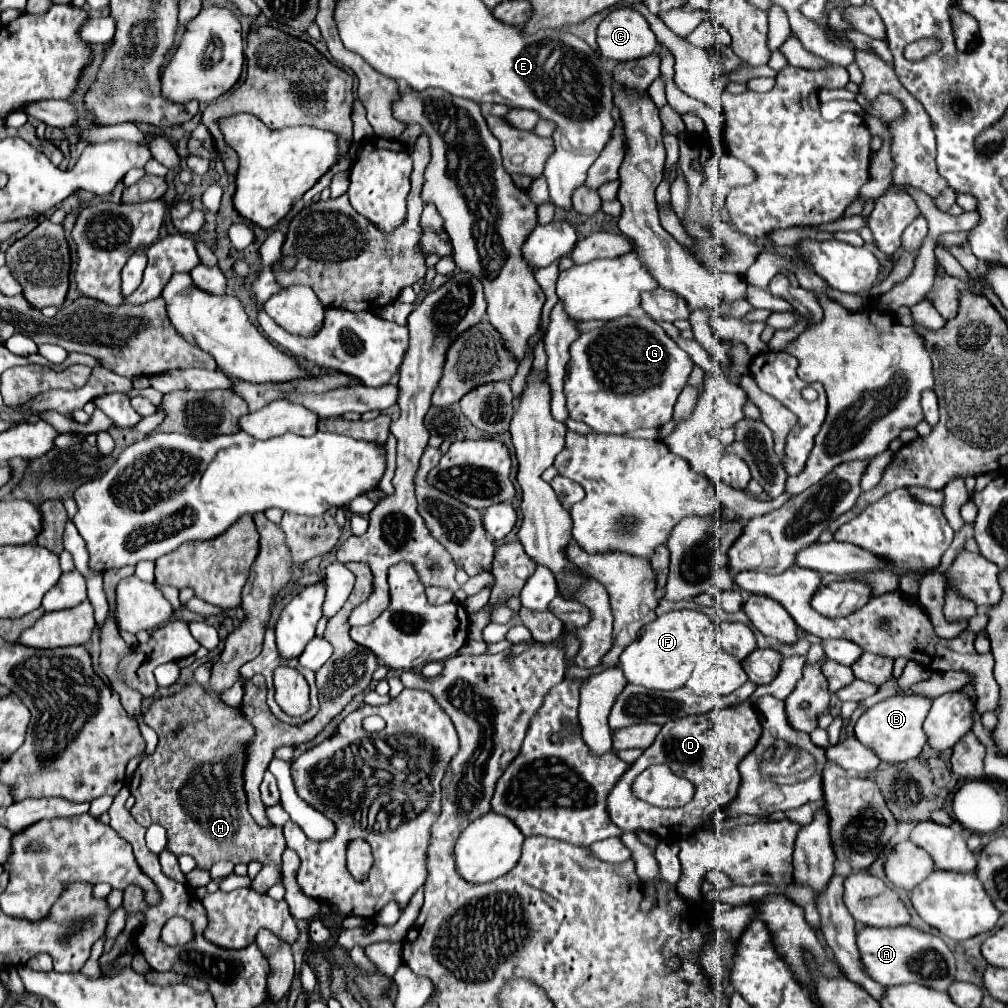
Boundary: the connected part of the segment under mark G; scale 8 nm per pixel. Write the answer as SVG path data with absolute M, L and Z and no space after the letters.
M618 317L608 321L604 327L588 331L570 345L570 361L566 365L564 395L570 419L582 421L596 433L632 433L642 427L662 427L672 419L672 409L682 387L692 371L692 359L684 349L670 339L658 323L648 317Z

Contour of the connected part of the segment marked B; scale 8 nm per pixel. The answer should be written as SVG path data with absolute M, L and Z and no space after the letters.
M894 695L890 699L884 699L880 703L876 703L874 707L870 707L858 721L856 721L856 737L872 747L876 751L876 755L882 761L888 763L902 763L908 759L914 759L920 755L922 747L926 745L926 733L922 729L922 723L930 711L932 701L928 697L922 695Z

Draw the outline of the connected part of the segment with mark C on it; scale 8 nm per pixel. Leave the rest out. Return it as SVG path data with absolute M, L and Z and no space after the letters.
M616 9L598 25L598 47L606 59L630 61L654 51L654 33L636 9Z

